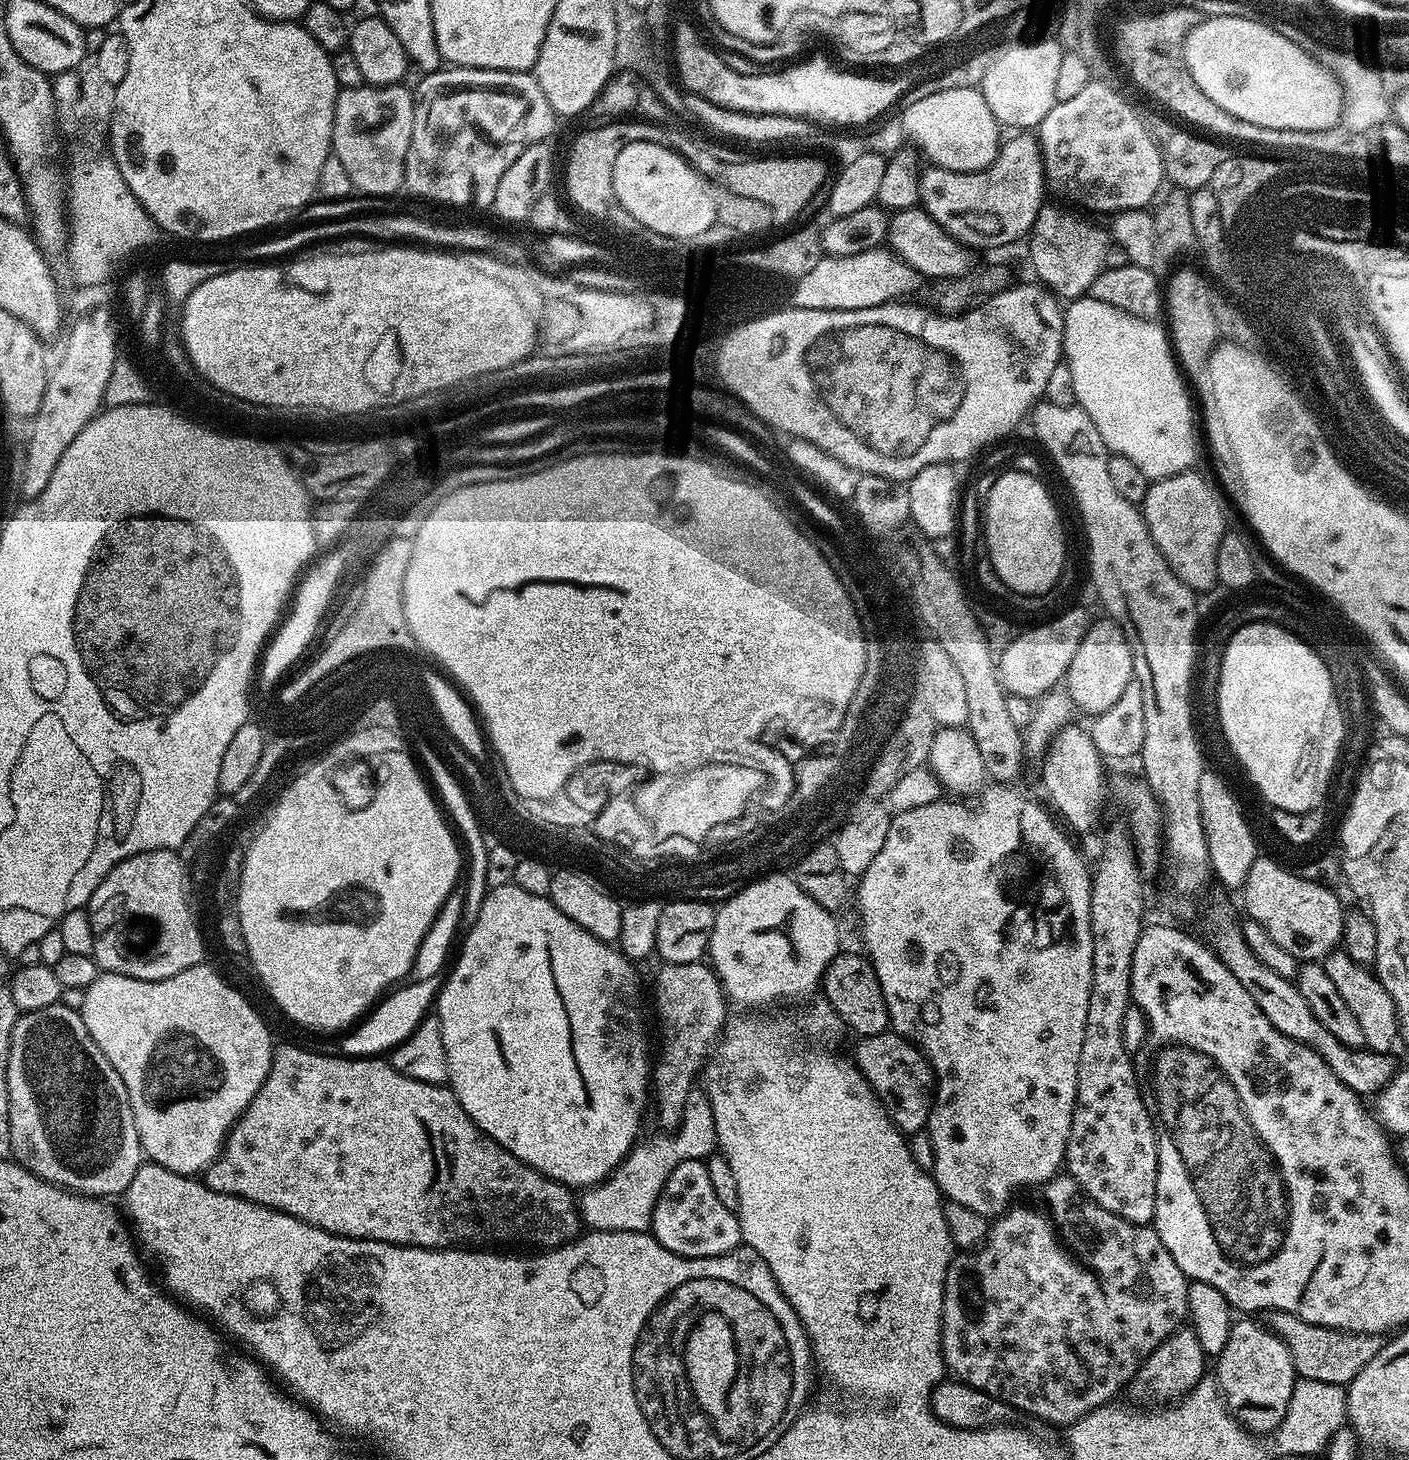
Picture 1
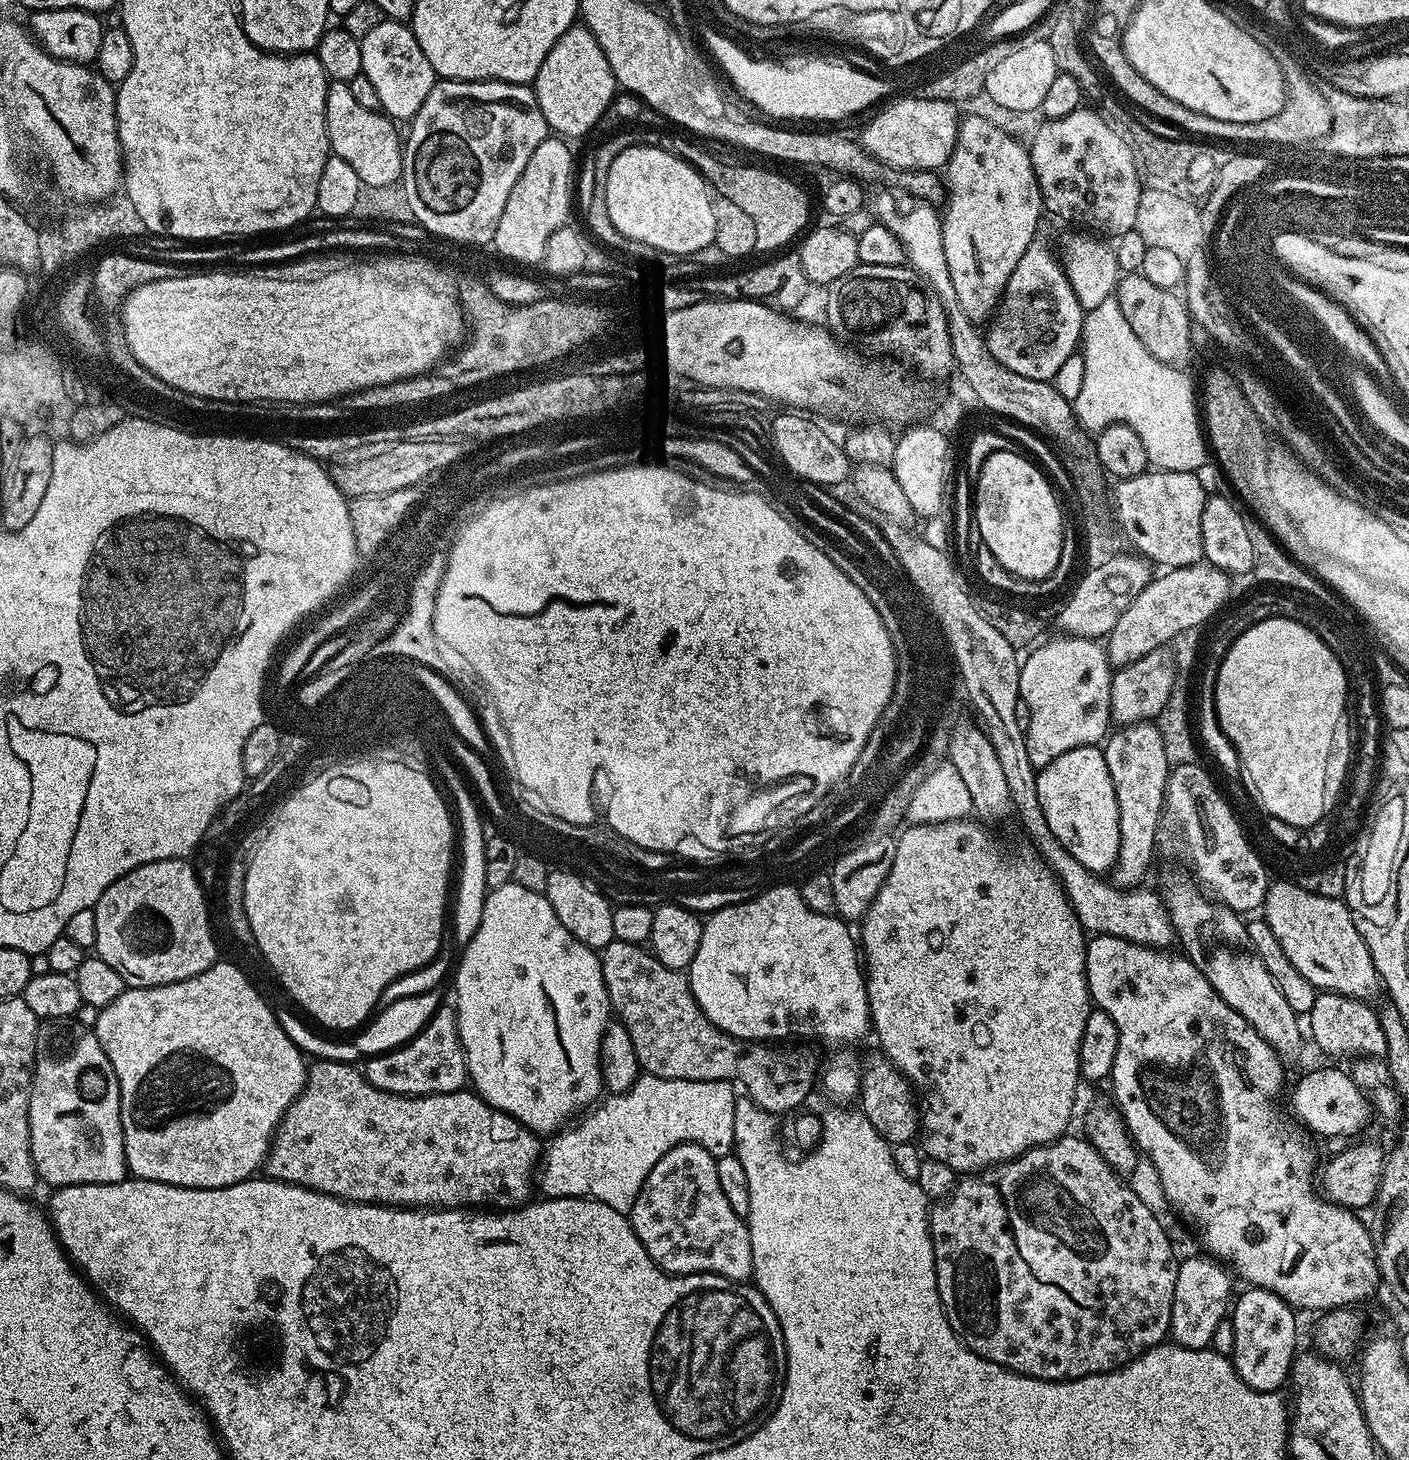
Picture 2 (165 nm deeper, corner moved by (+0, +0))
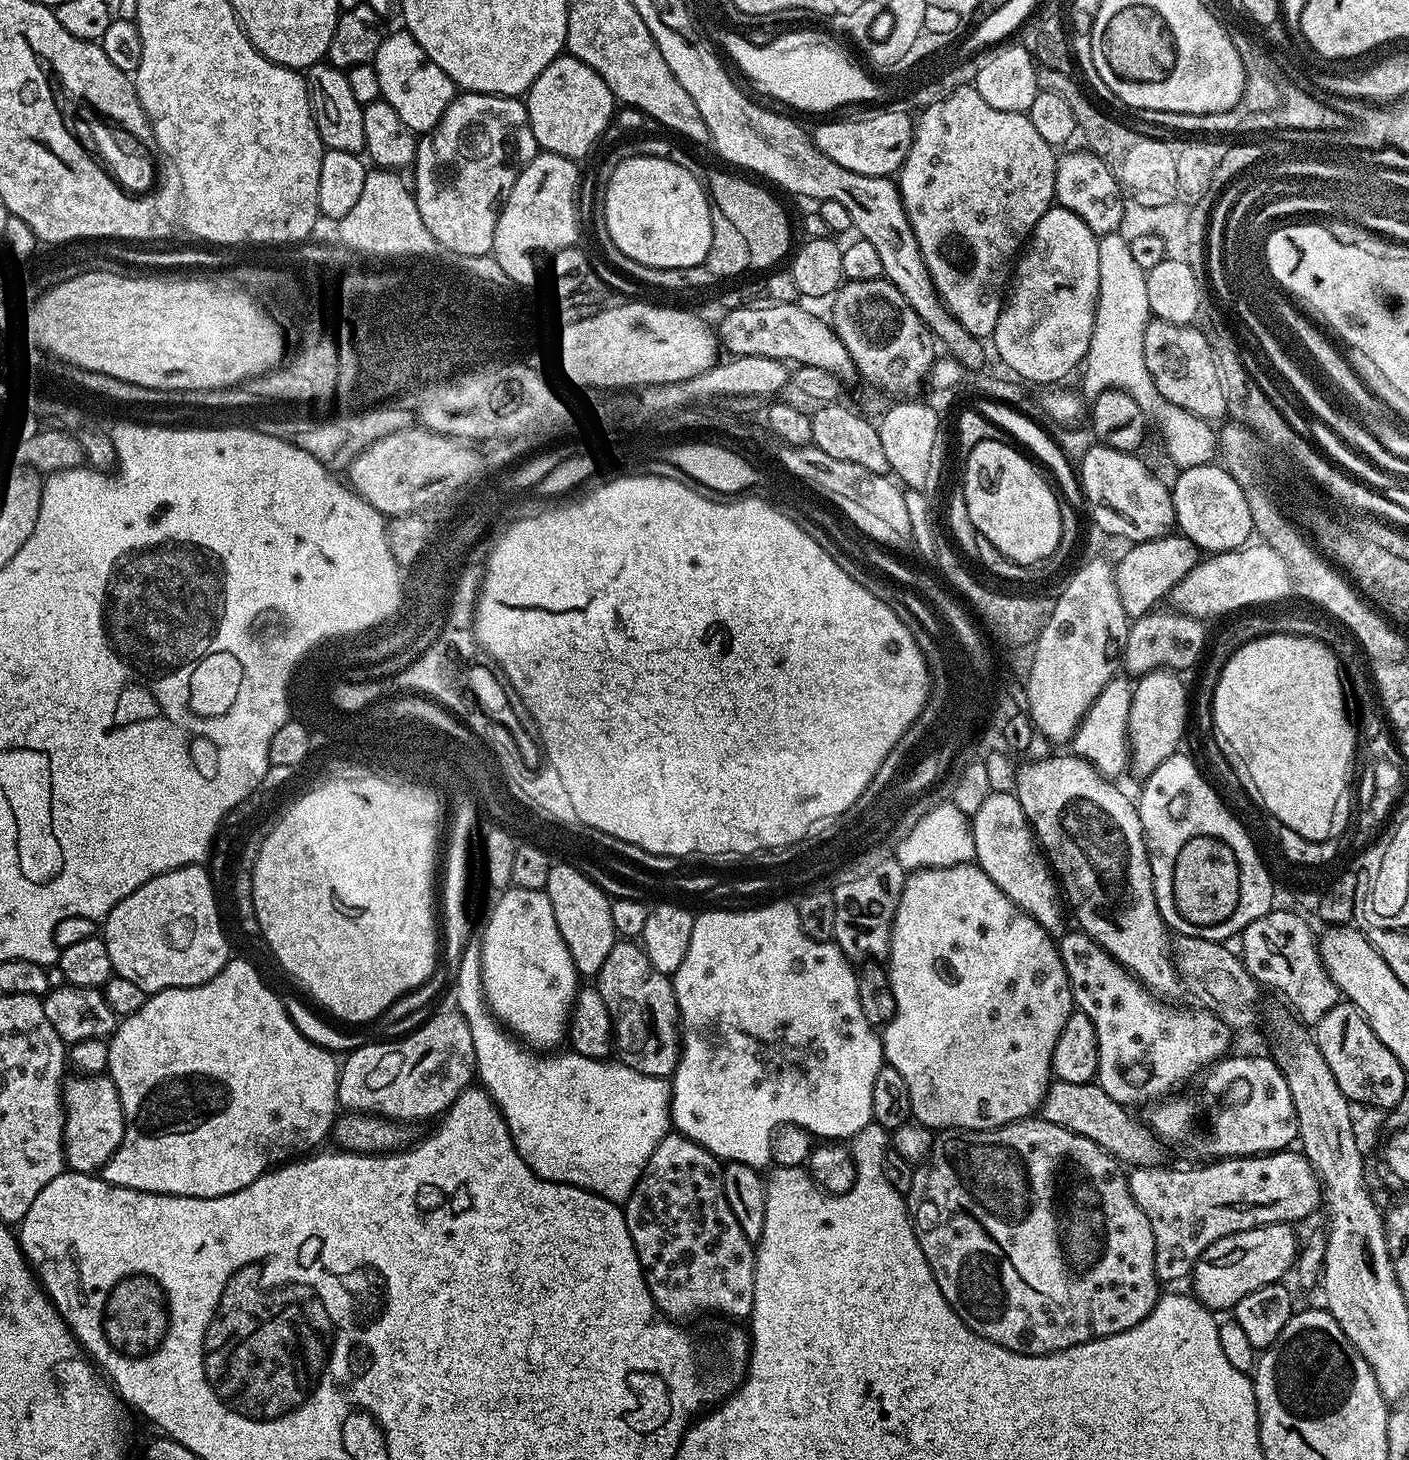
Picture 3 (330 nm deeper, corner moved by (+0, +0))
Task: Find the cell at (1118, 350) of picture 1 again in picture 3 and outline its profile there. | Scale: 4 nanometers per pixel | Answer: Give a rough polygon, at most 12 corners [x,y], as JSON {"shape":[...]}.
{"shape":[[1127,235],[1099,237],[1083,395],[1130,394],[1177,469],[1213,463],[1217,429],[1146,368],[1152,311]]}

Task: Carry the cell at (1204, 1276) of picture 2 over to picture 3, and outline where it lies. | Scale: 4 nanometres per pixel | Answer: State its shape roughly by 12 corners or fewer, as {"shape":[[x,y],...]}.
{"shape":[[1291,1223],[1210,1245],[1191,1291],[1213,1310],[1281,1283],[1297,1261]]}

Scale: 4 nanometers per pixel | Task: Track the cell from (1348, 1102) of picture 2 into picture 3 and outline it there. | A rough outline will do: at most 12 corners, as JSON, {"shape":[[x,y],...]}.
{"shape":[[1229,1054],[1204,1088],[1151,1105],[1161,1144],[1197,1161],[1297,1143],[1271,1055]]}

